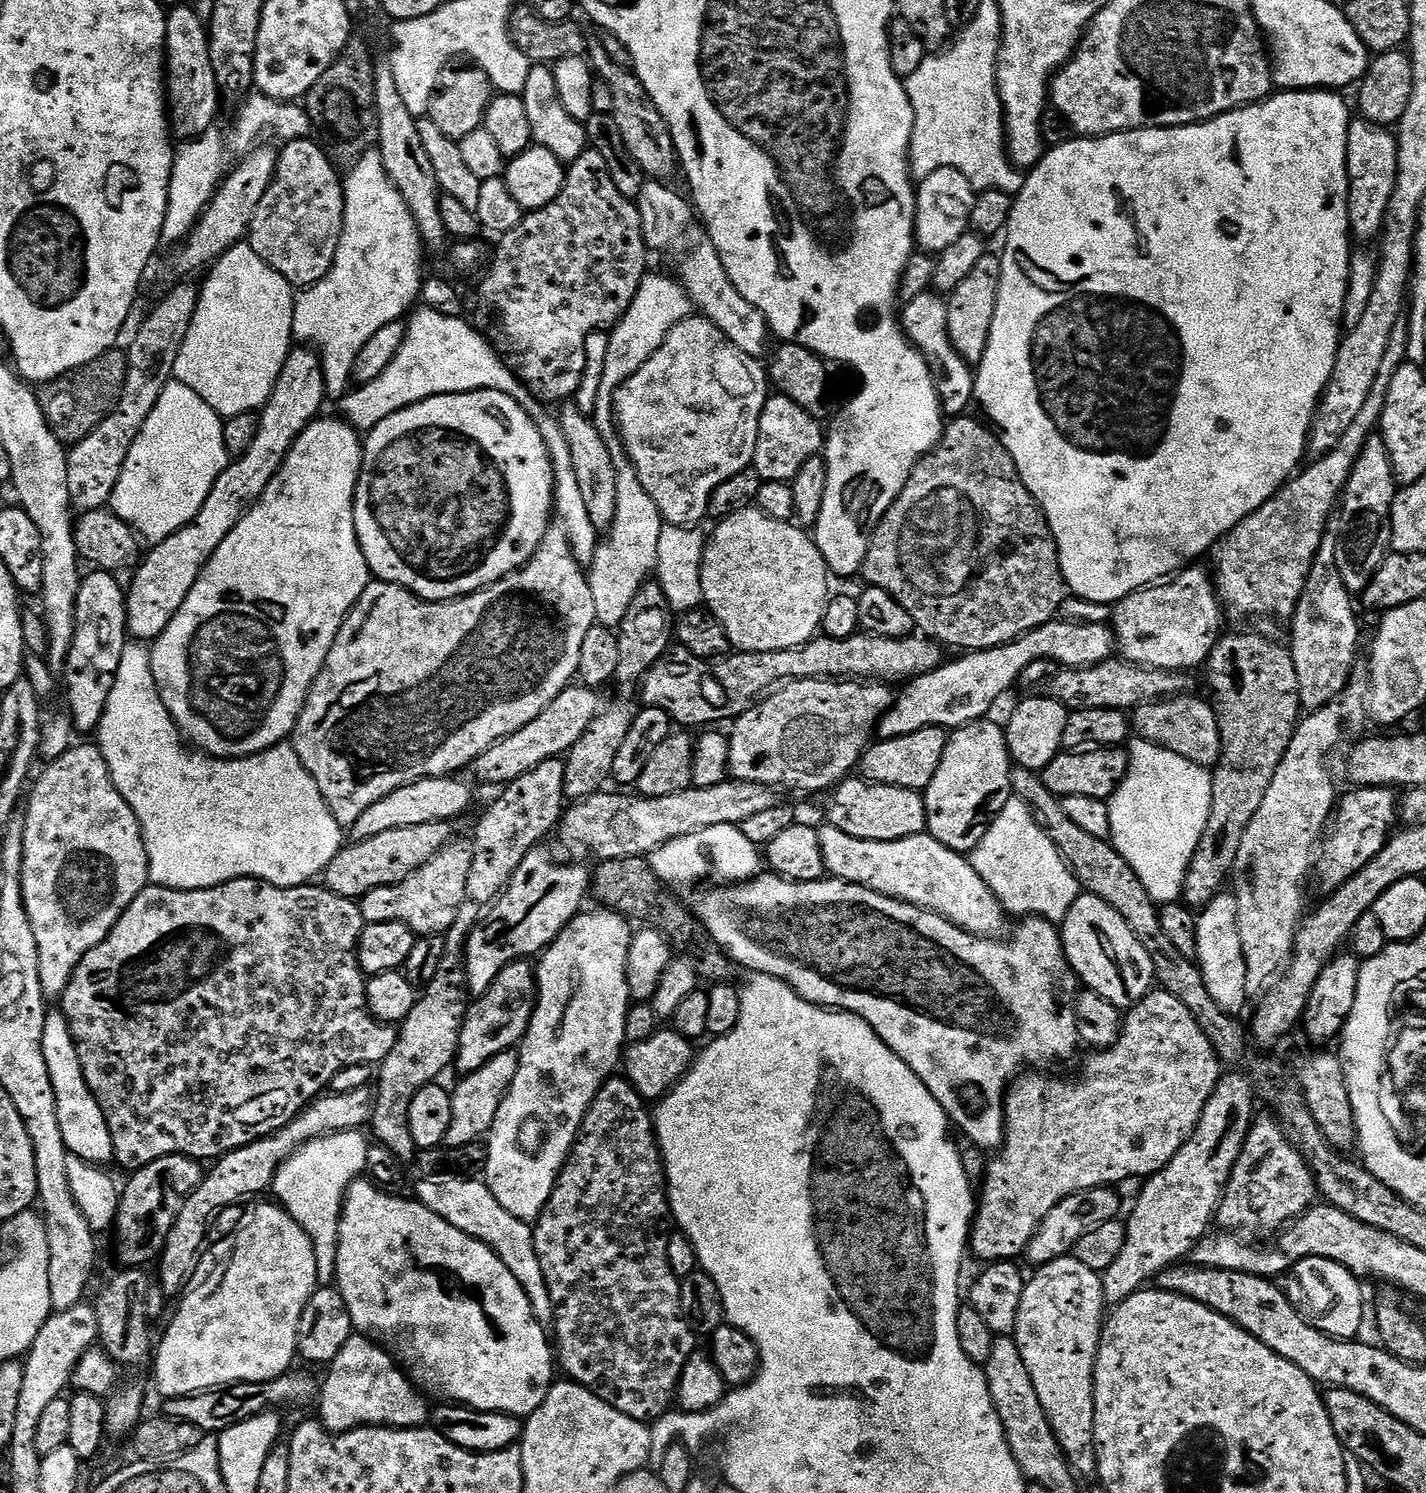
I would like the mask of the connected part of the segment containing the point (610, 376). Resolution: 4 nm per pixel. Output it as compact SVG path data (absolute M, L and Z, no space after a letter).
M645 275L642 286L638 286L638 294L634 302L626 310L626 314L609 335L609 350L606 353L606 366L603 367L602 382L598 389L596 408L590 415L596 425L598 434L602 434L602 442L606 442L606 450L610 450L610 458L614 458L616 472L621 478L633 475L632 461L628 459L624 444L620 441L620 430L616 426L616 391L639 370L646 361L662 346L666 334L678 326L687 316L693 315L692 300L682 290L675 279L668 276Z

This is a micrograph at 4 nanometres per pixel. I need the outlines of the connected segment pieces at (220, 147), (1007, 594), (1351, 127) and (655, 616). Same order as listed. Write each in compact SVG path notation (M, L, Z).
M219 130L210 131L196 140L181 143L175 149L172 161L172 181L168 187L168 209L162 237L165 245L172 244L175 240L183 241L191 233L201 212L208 207L212 195L220 187L220 182L229 168L228 152L224 149L224 136Z
M972 414L955 417L945 427L939 445L914 466L906 486L900 491L890 510L886 510L884 517L876 523L876 529L872 531L872 540L868 543L868 553L864 559L863 576L865 585L886 590L895 600L902 602L910 618L914 618L917 629L927 639L935 640L937 644L947 646L949 649L960 648L956 650L963 650L965 653L1001 648L1003 644L1014 642L1030 630L1049 624L1050 621L1057 619L1059 612L1056 611L1059 610L1064 596L1066 597L1064 575L1060 569L1060 551L1056 549L1056 540L1052 536L1040 504L1022 482L1014 458L1010 458L1010 454L1002 446L999 435L987 423L979 424Z
M1353 119L1348 125L1348 223L1357 241L1375 241L1381 235L1390 194L1394 194L1397 170L1395 135L1387 127L1371 124L1369 120Z
M649 582L638 590L624 621L618 625L618 670L615 683L639 685L654 665L669 652L674 644L674 613L659 582Z

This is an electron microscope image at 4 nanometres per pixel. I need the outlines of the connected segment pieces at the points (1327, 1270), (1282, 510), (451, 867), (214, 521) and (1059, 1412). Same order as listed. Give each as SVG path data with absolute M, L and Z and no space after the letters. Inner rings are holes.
M1308 1256L1305 1260L1299 1260L1290 1270L1292 1281L1286 1284L1288 1301L1302 1314L1302 1318L1310 1326L1322 1330L1327 1336L1334 1336L1337 1340L1350 1340L1359 1337L1360 1327L1364 1324L1364 1292L1360 1289L1361 1281L1353 1272L1346 1270L1338 1262L1330 1258L1318 1258Z
M1401 318L1398 323L1394 326L1394 334L1390 334L1390 346L1386 346L1386 354L1382 358L1382 366L1378 369L1378 378L1374 378L1374 386L1370 386L1370 395L1366 398L1366 403L1362 406L1362 410L1356 417L1354 422L1350 422L1349 428L1346 430L1346 434L1342 434L1342 438L1338 442L1338 446L1334 446L1334 450L1330 450L1330 454L1319 457L1312 462L1312 465L1308 469L1305 467L1303 470L1297 471L1295 475L1289 479L1288 483L1280 489L1276 495L1269 498L1268 501L1262 505L1254 514L1250 514L1245 518L1242 523L1238 526L1234 526L1232 531L1227 536L1223 537L1219 541L1218 547L1215 549L1216 552L1216 572L1214 568L1214 583L1216 586L1217 593L1222 601L1223 607L1228 608L1236 616L1284 616L1284 618L1291 618L1294 614L1294 610L1298 606L1300 601L1300 595L1302 590L1306 586L1306 578L1310 574L1310 566L1314 562L1314 558L1318 552L1318 546L1322 544L1322 538L1324 533L1329 531L1330 524L1328 519L1333 519L1334 509L1337 507L1338 501L1341 499L1344 483L1350 478L1350 470L1354 470L1354 462L1358 462L1358 454L1362 454L1362 446L1366 446L1366 442L1371 438L1372 435L1380 427L1380 419L1384 413L1384 407L1386 406L1386 394L1390 390L1390 381L1393 380L1394 374L1398 374L1398 370L1408 360L1408 321L1407 319Z
M453 839L452 843L442 849L426 866L407 876L400 884L391 884L385 888L375 888L359 901L360 913L364 915L365 924L378 922L402 922L410 926L417 937L438 936L447 933L448 927L458 918L466 894L466 878L470 878L470 866L474 862L474 850L471 839Z
M293 347L284 359L284 365L274 382L270 398L264 403L263 409L259 413L258 434L254 437L254 443L251 444L250 450L246 450L246 454L235 457L228 467L222 470L222 474L218 474L218 478L206 498L204 509L192 519L192 523L175 532L173 536L159 541L153 547L156 549L149 556L147 553L139 561L138 567L135 569L135 572L137 571L136 577L133 578L132 585L127 585L126 588L128 635L133 641L155 642L166 630L166 626L170 626L170 622L174 618L174 614L178 614L182 602L186 602L186 594L190 594L194 582L198 582L200 571L207 566L208 560L216 553L218 546L222 546L226 534L230 534L230 530L234 530L234 526L238 526L238 522L245 512L260 499L260 495L264 493L266 486L290 454L292 443L304 433L305 428L313 420L321 415L320 407L323 406L324 402L326 403L326 395L321 357L311 347Z
M1071 1254L1037 1267L1035 1272L1036 1277L1033 1280L1031 1277L1024 1285L1022 1306L1018 1306L1018 1322L1014 1339L1023 1349L1026 1369L1030 1372L1042 1410L1045 1411L1045 1416L1053 1428L1053 1434L1065 1458L1081 1477L1093 1475L1096 1472L1096 1439L1094 1438L1096 1403L1092 1376L1096 1373L1096 1355L1100 1349L1100 1337L1106 1323L1101 1273L1082 1266L1082 1262L1078 1262ZM1072 1348L1084 1348L1084 1360L1071 1360Z

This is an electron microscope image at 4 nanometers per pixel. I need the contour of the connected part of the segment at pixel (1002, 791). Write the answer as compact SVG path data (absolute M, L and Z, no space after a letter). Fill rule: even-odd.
M992 718L975 720L960 728L951 729L948 732L946 750L942 750L942 762L938 766L938 774L934 774L930 786L922 792L928 818L927 835L942 842L942 846L950 850L971 854L978 846L978 842L982 842L984 829L1002 810L1002 806L1006 806L1006 802L1013 799L1013 767L1003 727L999 723L996 725Z

